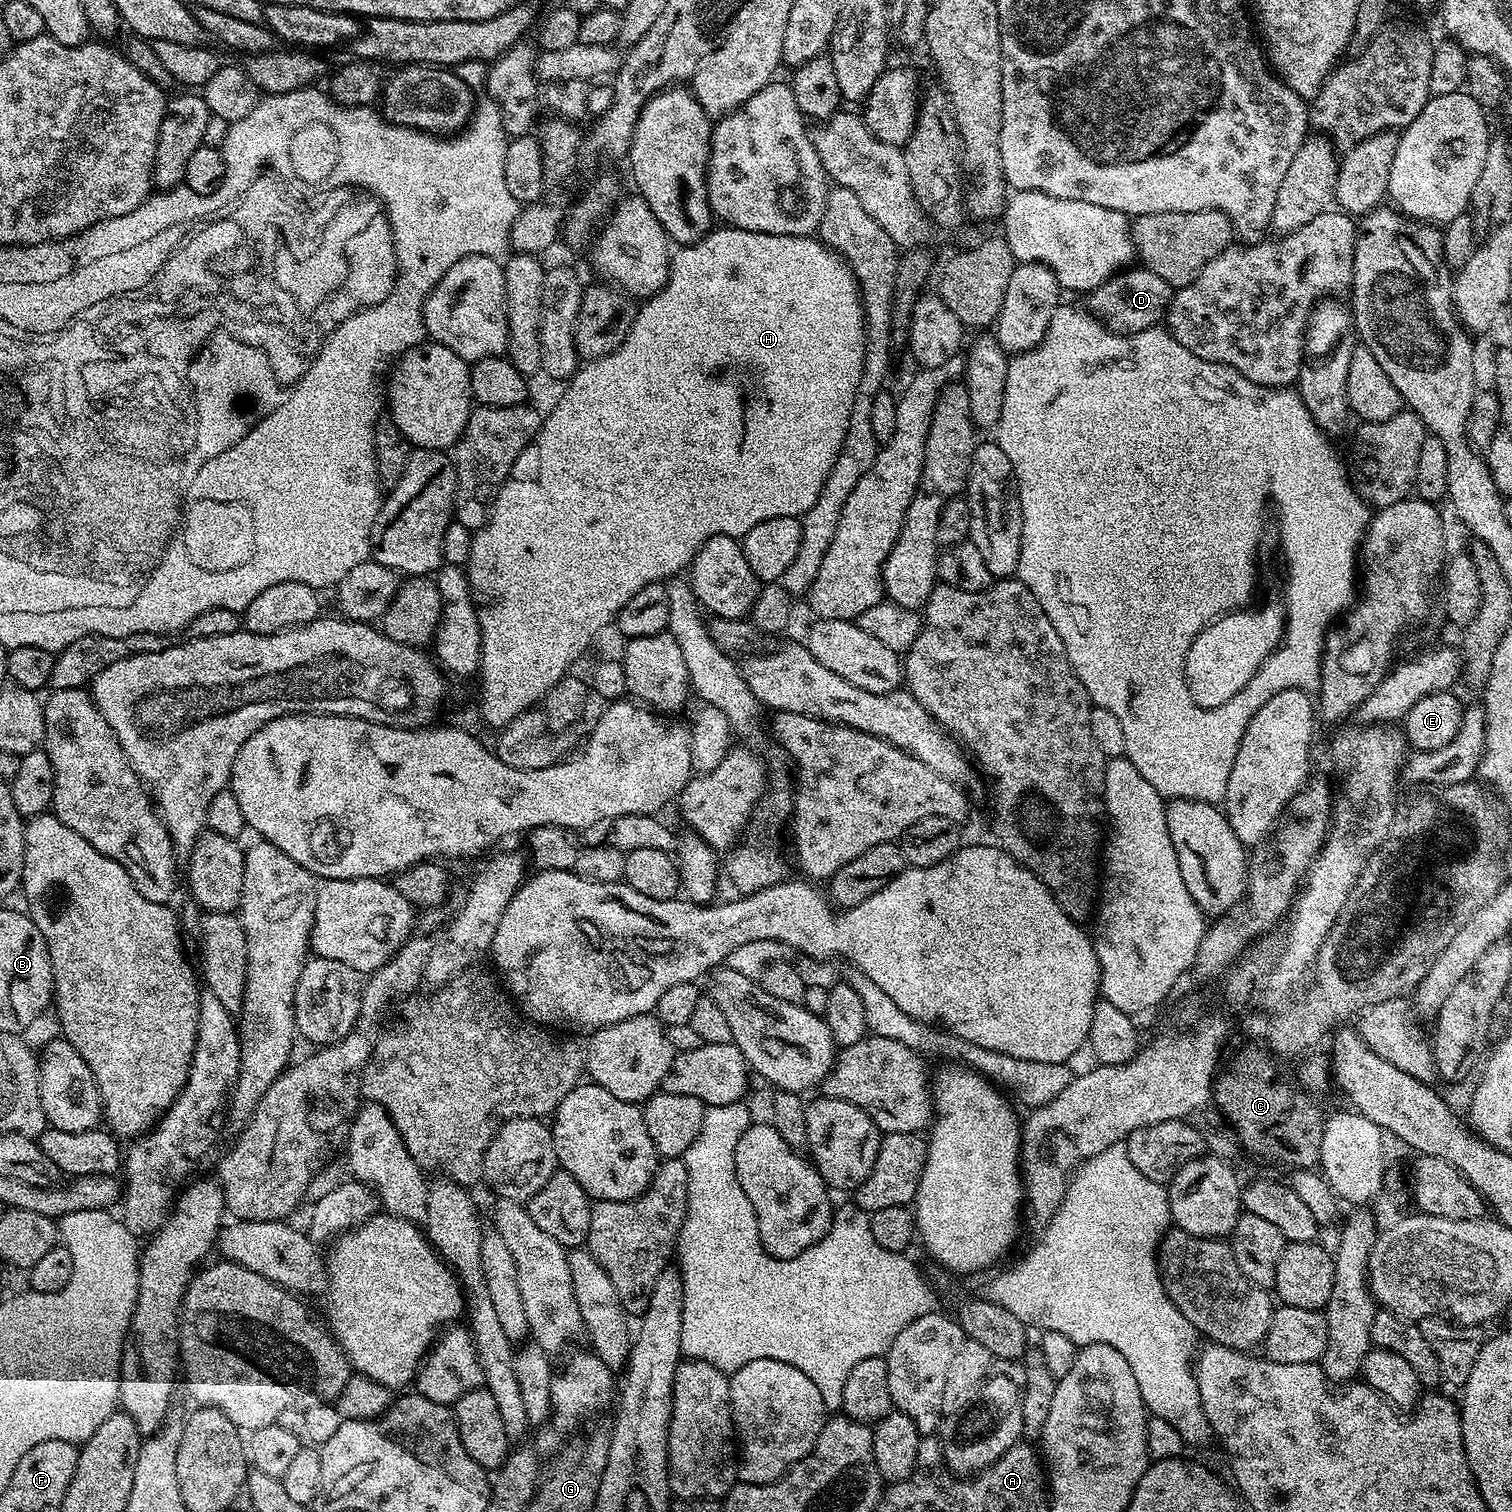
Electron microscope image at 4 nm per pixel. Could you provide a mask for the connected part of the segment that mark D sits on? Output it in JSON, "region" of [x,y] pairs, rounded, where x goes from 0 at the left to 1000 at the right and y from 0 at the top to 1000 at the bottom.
{"region":[[[749,176],[739,180],[731,188],[719,194],[718,204],[735,220],[739,222],[747,222],[765,216],[772,210],[776,192],[771,184],[766,184],[766,181],[763,181],[760,177]]]}

